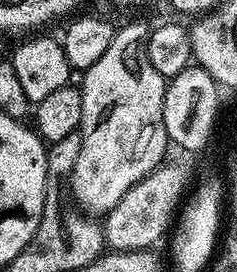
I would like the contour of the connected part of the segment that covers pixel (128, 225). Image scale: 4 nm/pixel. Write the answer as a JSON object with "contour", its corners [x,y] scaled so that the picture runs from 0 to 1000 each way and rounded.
{"contour":[[[671,618],[599,654],[443,790],[439,890],[468,923],[629,919],[722,842],[726,805],[755,783],[776,728],[768,680],[785,654],[751,625]]]}

